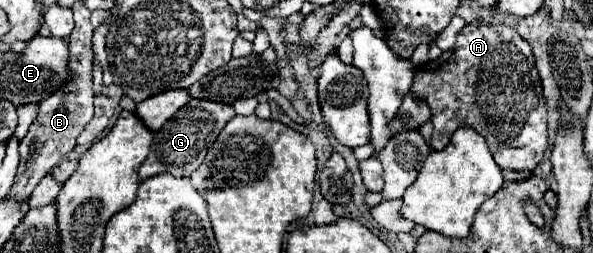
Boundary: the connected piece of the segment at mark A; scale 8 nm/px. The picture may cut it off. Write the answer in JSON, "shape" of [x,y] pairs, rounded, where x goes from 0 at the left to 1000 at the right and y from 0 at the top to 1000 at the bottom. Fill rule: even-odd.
{"shape":[[[821,91],[784,99],[761,202],[744,209],[740,233],[723,241],[703,273],[693,368],[713,383],[727,423],[727,462],[734,494],[727,534],[730,589],[750,589],[761,557],[764,518],[774,510],[774,455],[788,455],[788,494],[798,502],[804,526],[818,534],[835,644],[845,668],[899,676],[916,628],[916,605],[922,589],[922,423],[912,368],[912,312],[906,296],[892,170],[868,115],[855,99],[828,107]]]}

